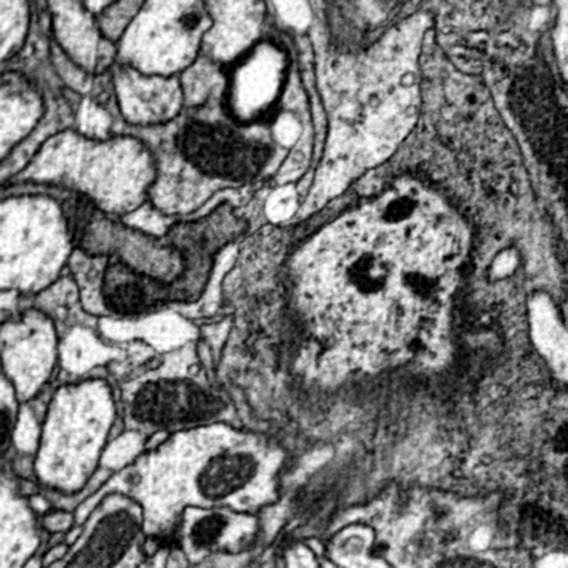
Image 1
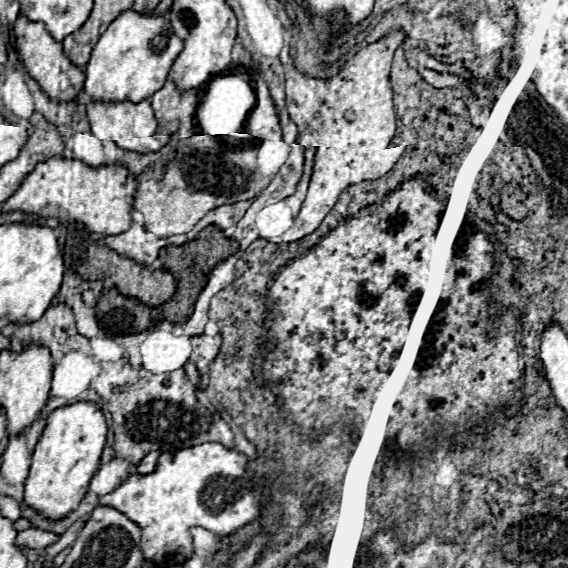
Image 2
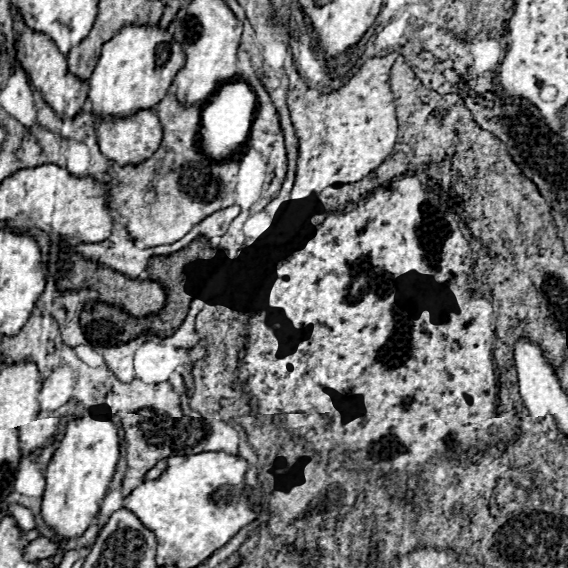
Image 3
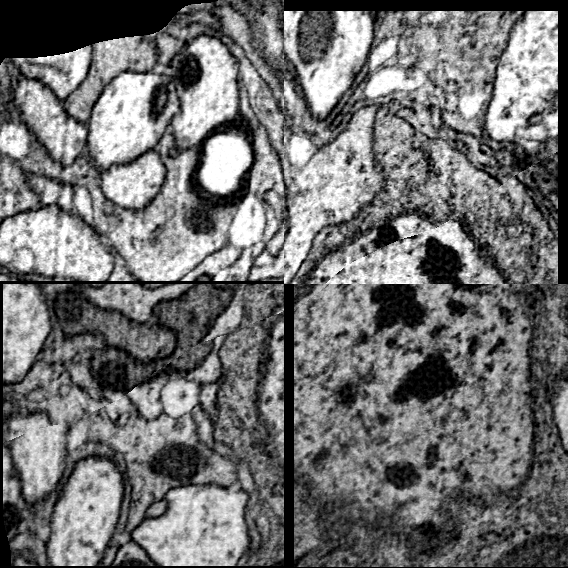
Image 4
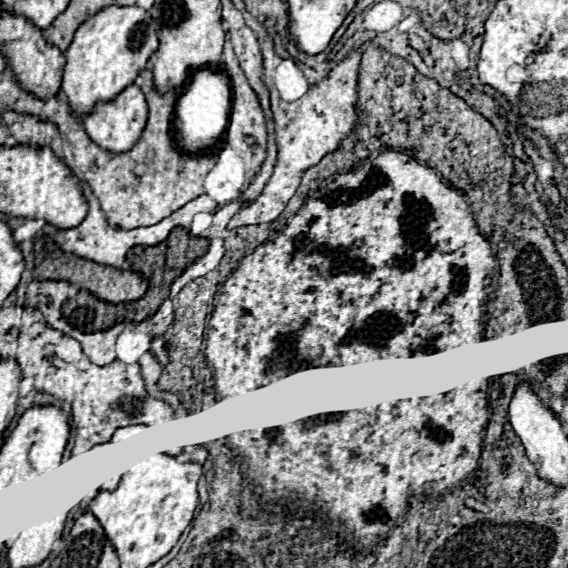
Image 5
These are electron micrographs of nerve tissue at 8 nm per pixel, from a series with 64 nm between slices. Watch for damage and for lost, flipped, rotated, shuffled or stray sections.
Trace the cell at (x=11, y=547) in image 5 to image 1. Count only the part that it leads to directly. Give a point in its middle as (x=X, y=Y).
(x=78, y=421)

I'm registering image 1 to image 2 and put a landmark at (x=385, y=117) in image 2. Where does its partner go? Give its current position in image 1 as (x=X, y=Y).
(x=410, y=104)

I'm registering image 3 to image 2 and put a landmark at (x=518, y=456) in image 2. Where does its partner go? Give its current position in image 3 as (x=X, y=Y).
(x=514, y=453)

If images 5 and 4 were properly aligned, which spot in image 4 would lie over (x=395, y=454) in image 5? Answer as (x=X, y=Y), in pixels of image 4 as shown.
(x=442, y=473)

